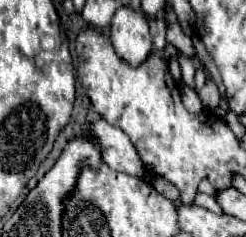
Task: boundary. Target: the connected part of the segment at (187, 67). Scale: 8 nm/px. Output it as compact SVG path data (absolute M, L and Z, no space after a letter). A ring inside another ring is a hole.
M178 51L177 56L176 56L179 65L181 67L182 71L182 82L190 87L191 89L196 90L195 88L195 81L194 81L194 76L195 76L195 67L193 63L189 60L189 58L182 53Z

